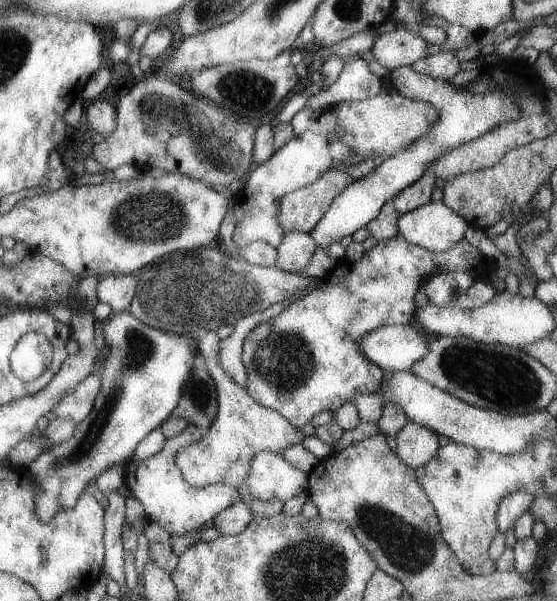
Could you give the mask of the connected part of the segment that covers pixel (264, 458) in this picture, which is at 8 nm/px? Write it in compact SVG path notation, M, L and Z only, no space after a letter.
M258 452L253 455L246 480L253 499L288 501L306 492L309 474L285 461L276 452Z

